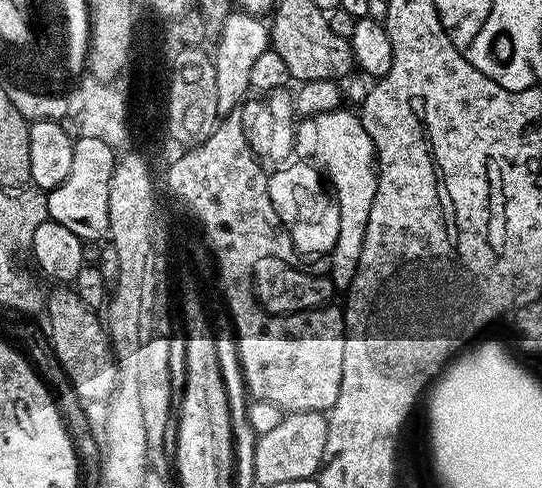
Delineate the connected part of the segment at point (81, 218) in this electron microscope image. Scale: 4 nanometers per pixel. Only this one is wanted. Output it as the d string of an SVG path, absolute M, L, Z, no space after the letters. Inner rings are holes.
M84 137L74 141L71 172L63 184L48 191L47 208L52 221L63 224L63 228L71 228L82 242L95 242L104 239L109 232L107 196L111 192L111 176L118 155L101 138Z

